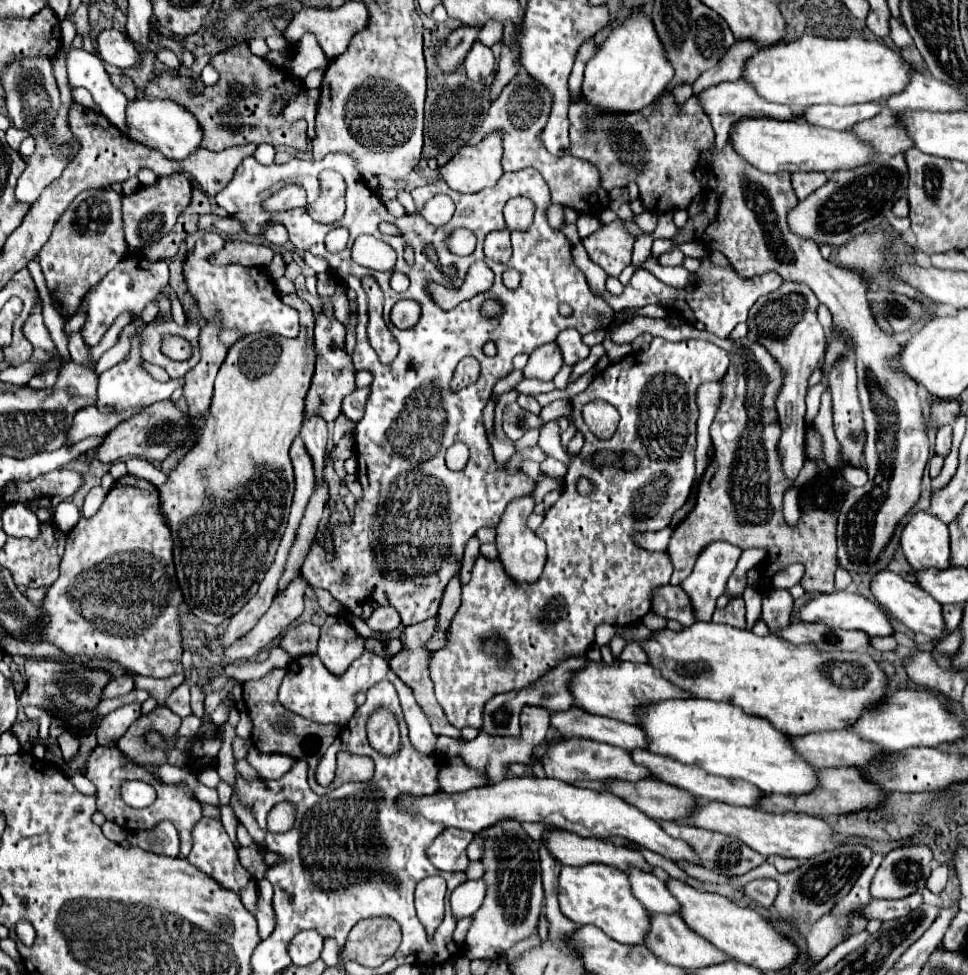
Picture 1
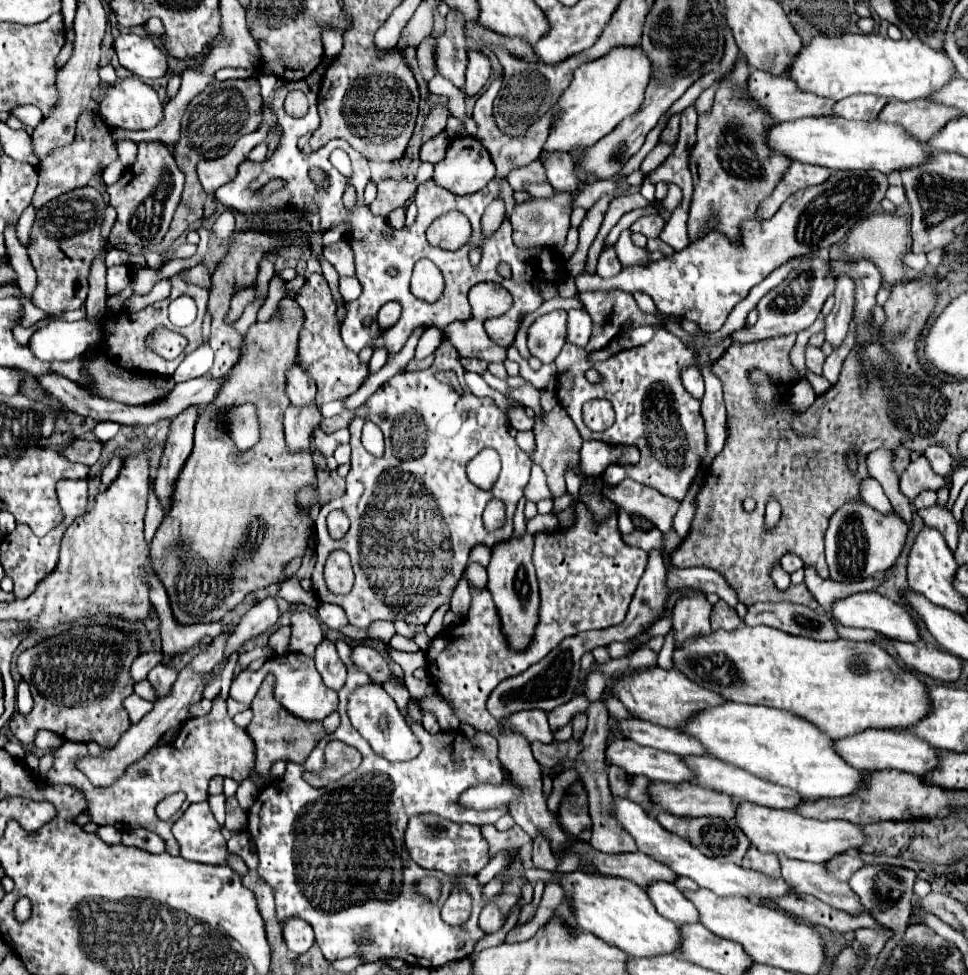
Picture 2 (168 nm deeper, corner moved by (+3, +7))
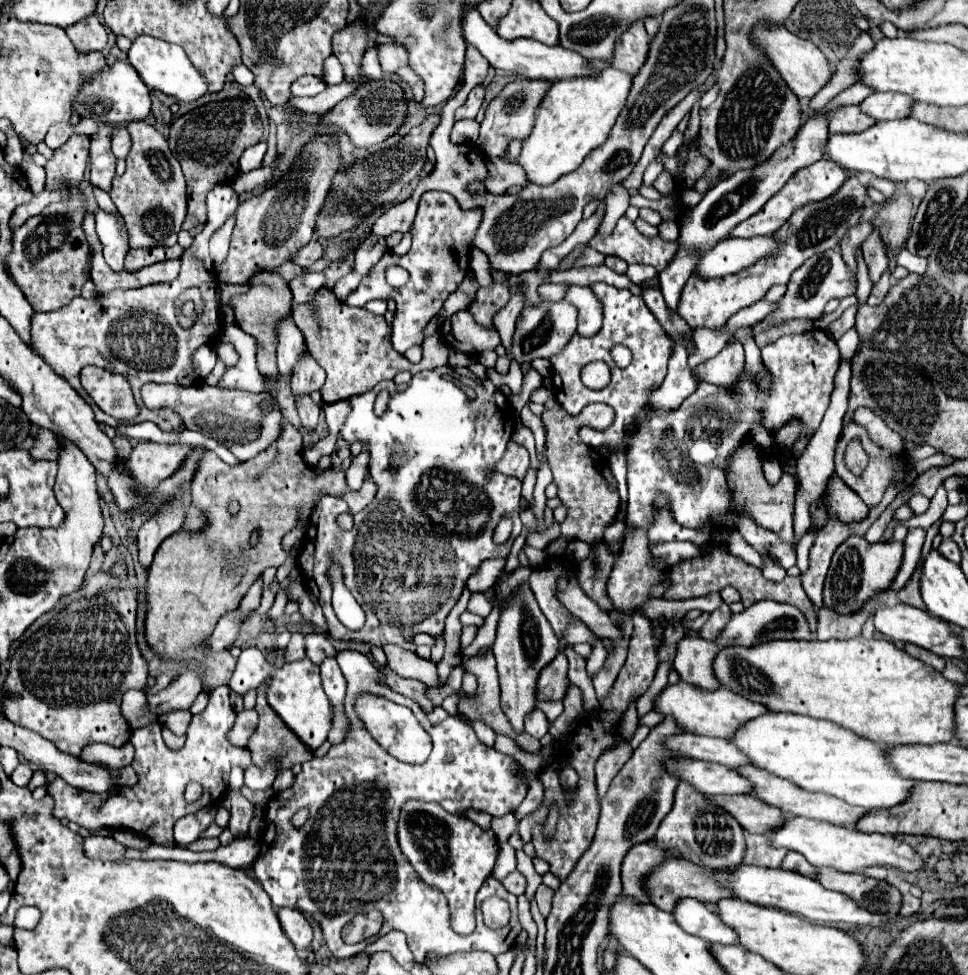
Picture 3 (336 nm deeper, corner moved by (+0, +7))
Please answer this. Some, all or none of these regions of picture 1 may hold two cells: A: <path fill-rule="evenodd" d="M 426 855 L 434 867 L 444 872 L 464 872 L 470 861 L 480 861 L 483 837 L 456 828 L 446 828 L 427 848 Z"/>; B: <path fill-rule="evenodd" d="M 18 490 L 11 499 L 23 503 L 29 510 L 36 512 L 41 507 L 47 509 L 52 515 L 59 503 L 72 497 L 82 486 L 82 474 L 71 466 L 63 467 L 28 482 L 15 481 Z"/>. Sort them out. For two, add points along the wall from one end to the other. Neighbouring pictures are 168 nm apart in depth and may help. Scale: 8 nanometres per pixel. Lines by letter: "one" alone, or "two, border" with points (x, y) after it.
A: two, border (474, 834), (465, 849), (466, 857), (469, 861)
B: one

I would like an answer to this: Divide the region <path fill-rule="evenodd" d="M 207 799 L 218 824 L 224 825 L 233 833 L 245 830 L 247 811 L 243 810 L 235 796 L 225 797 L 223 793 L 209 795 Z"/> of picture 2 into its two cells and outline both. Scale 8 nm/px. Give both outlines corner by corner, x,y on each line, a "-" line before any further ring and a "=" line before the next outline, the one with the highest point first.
224,793
217,795
209,795
207,799
209,802
209,806
211,806
215,820
217,820
218,824
223,825
225,823
225,801
226,801
=
235,796
226,797
223,825
233,833
245,830
247,826
247,811
243,810

